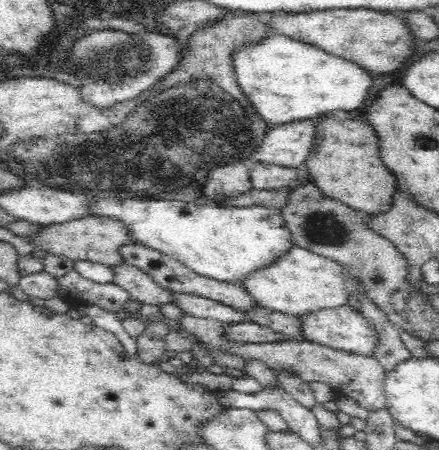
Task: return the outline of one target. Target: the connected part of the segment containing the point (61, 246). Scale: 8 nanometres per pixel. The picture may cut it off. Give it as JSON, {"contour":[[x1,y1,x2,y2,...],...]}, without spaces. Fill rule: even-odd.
{"contour":[[93,215,72,218,61,224,42,226,41,231,31,237,31,243,36,247,38,255,61,255,71,261,90,261,108,266,121,263,119,248,121,245,133,243,131,236,127,235,127,229,117,220,108,217,97,217]]}

